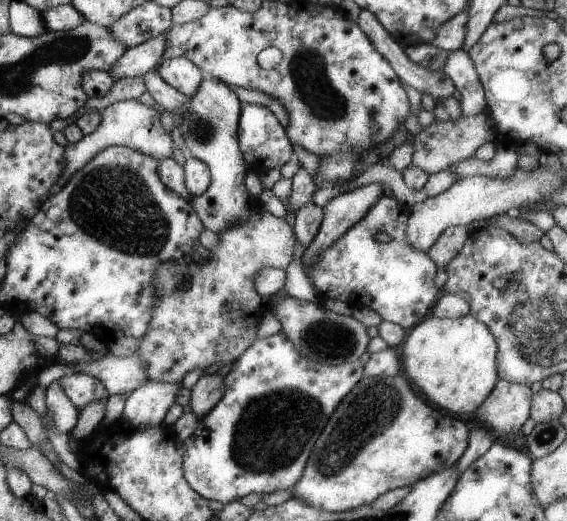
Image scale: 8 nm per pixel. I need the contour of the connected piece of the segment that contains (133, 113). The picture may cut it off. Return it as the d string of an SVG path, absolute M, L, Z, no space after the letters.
M127 99L112 103L104 109L100 109L99 113L101 119L98 127L91 134L82 135L78 141L68 144L64 148L64 169L56 183L50 188L50 194L57 192L71 174L80 169L96 152L111 145L129 147L156 161L171 157L174 145L169 133L166 133L159 123L159 112L155 108L142 104L138 99Z

